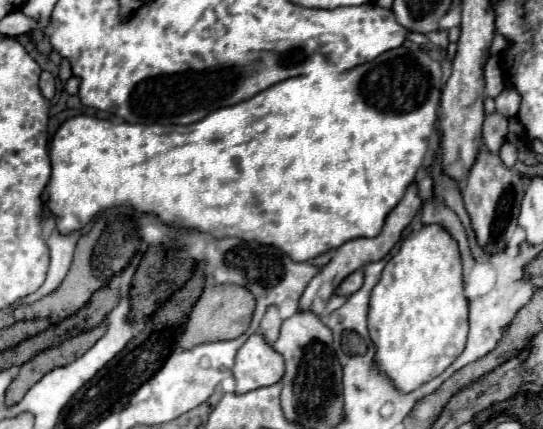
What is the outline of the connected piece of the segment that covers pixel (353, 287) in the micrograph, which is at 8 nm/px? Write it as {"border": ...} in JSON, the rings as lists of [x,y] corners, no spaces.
{"border":[[[356,270],[356,272],[352,272],[350,276],[346,276],[346,278],[342,280],[342,284],[336,288],[336,294],[340,294],[340,296],[350,296],[350,294],[354,294],[356,290],[360,290],[362,282],[364,282],[362,270]]]}

